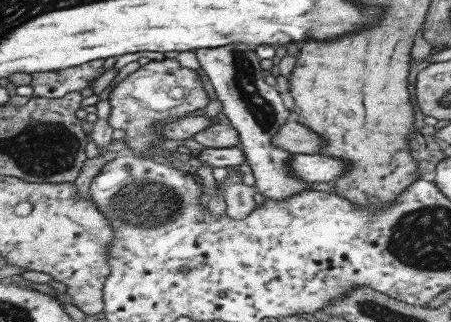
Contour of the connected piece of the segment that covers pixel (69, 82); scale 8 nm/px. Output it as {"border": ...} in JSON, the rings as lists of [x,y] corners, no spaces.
{"border":[[[95,60],[89,64],[55,71],[55,73],[37,73],[33,75],[35,97],[61,99],[69,93],[81,91],[88,93],[92,84],[105,72],[105,63]]]}

